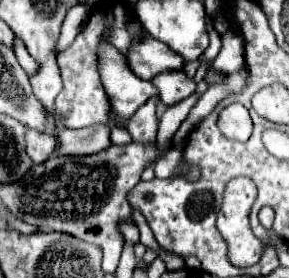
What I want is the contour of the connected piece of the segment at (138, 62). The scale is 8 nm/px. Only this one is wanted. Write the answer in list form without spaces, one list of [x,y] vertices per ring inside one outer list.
[[[149,34],[142,39],[134,39],[127,52],[127,64],[129,68],[143,80],[149,80],[155,76],[155,72],[163,72],[167,68],[181,70],[183,60],[173,54],[165,44],[153,40]]]

